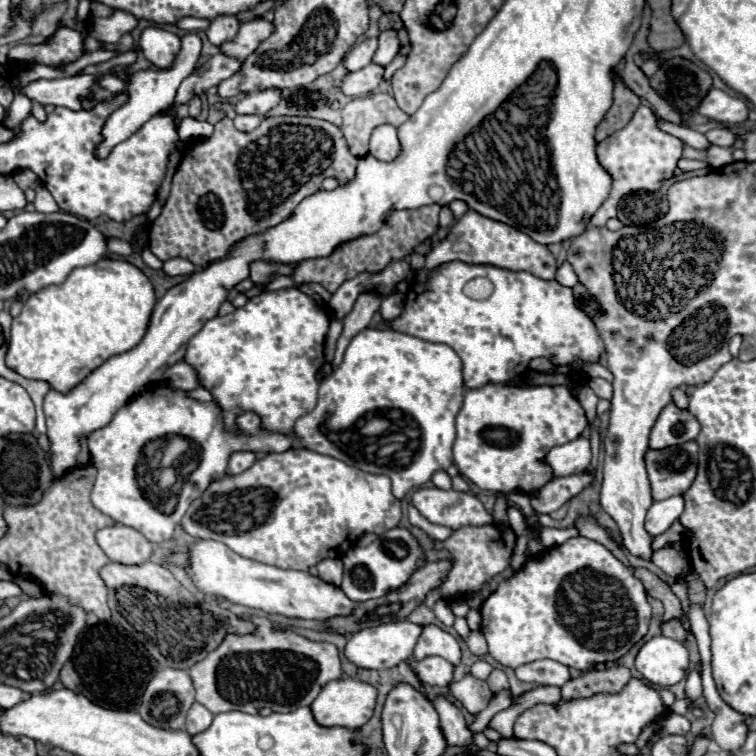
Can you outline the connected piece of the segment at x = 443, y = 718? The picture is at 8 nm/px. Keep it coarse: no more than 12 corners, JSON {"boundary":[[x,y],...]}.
{"boundary":[[444,696],[434,700],[450,746],[470,746],[476,734]]}

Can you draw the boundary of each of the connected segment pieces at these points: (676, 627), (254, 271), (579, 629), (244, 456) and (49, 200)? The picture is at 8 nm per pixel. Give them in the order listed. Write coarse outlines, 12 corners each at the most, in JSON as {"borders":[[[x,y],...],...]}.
{"borders":[[[678,618],[662,624],[662,634],[684,642],[688,630]],[[256,260],[250,268],[250,280],[266,284],[270,274],[290,274],[292,266],[278,266]],[[588,538],[480,608],[490,656],[586,672],[648,632],[632,568]],[[234,452],[228,462],[228,474],[248,470],[256,456],[252,452]],[[38,184],[34,210],[52,214],[60,210],[52,194]]]}

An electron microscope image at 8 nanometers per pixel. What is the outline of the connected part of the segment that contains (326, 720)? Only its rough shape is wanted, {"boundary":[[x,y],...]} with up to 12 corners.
{"boundary":[[328,682],[310,708],[320,726],[356,730],[372,718],[370,684]]}

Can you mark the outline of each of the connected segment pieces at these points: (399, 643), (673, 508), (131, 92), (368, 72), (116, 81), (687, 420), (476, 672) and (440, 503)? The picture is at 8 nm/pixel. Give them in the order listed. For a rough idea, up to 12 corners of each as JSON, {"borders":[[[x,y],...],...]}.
{"borders":[[[408,620],[366,628],[344,654],[360,668],[408,660],[422,626]],[[684,496],[654,502],[646,530],[666,532],[684,512]],[[182,38],[170,70],[130,74],[128,100],[108,116],[96,158],[168,108],[194,72],[202,40]],[[368,64],[344,78],[342,92],[366,96],[380,86],[384,66]],[[102,74],[98,78],[102,88],[122,92],[122,80]],[[668,404],[650,434],[662,450],[696,440],[698,420]],[[478,660],[470,674],[486,680],[494,668],[486,660]],[[420,488],[412,504],[448,528],[492,522],[470,492]]]}

